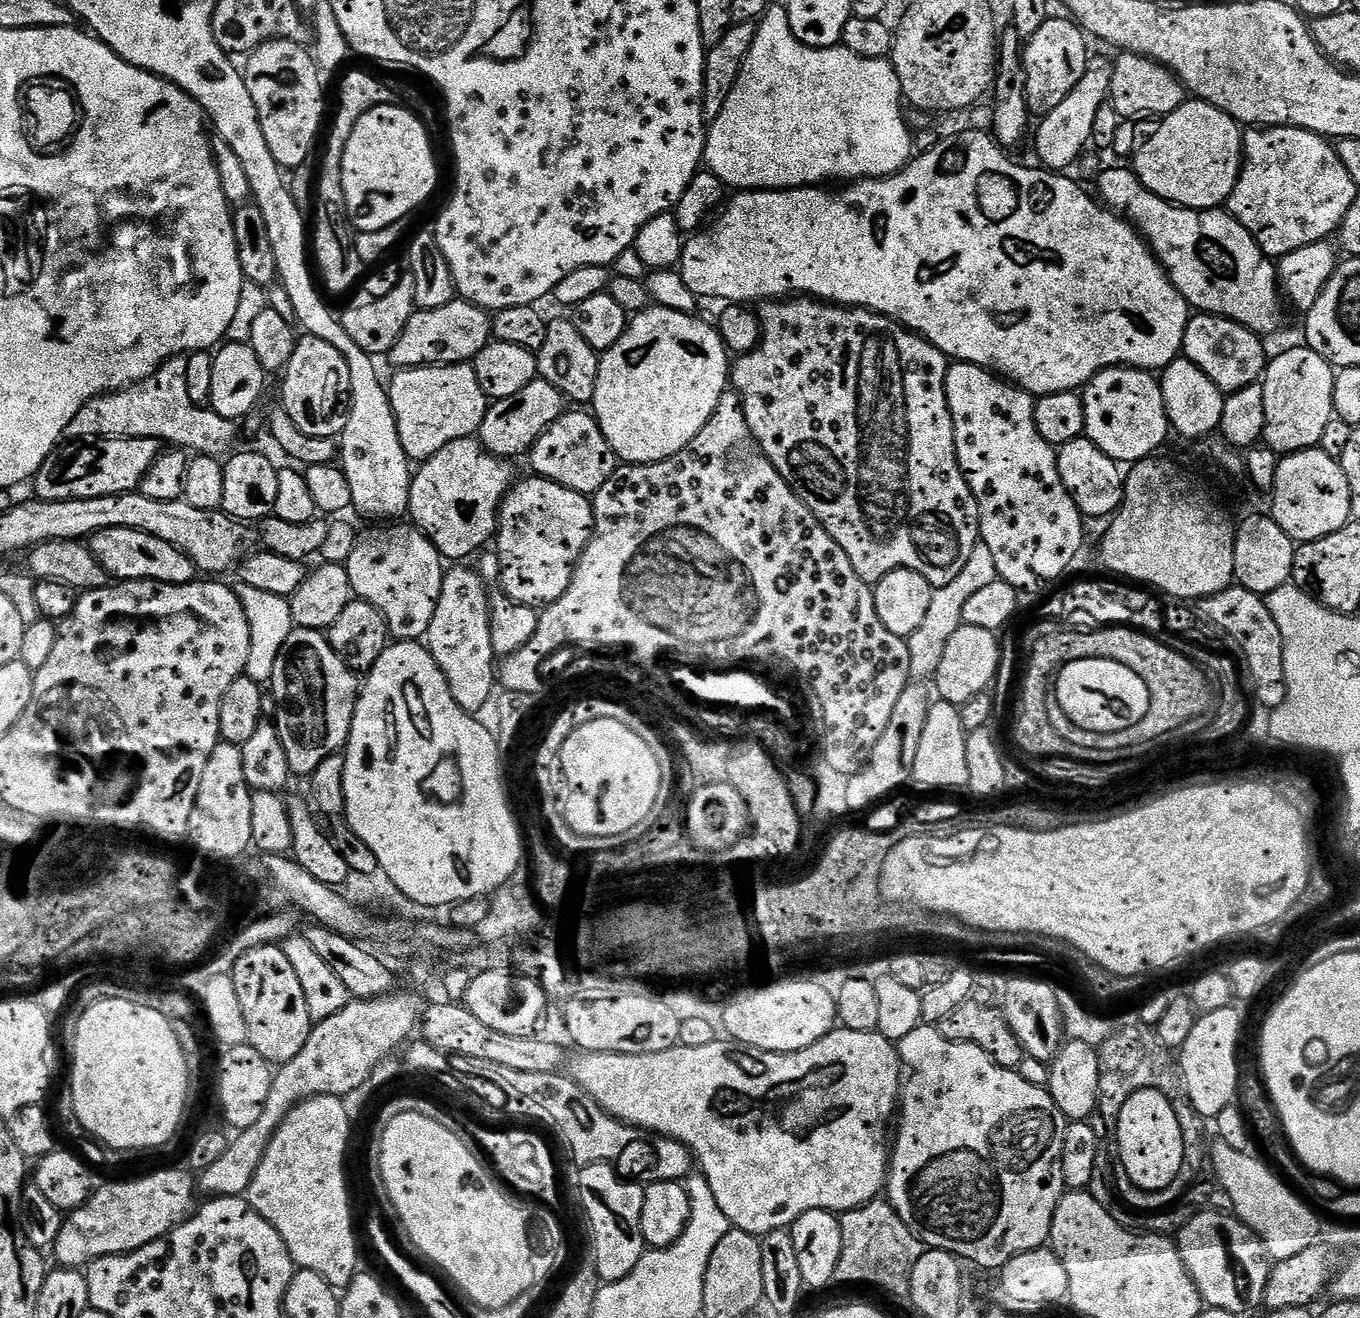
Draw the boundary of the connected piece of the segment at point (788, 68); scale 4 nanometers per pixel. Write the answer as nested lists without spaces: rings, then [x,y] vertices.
[[[773,3],[768,13],[758,22],[756,37],[745,62],[741,67],[740,77],[733,84],[730,96],[722,107],[716,120],[711,121],[707,129],[708,140],[704,143],[704,164],[721,180],[722,184],[732,190],[763,190],[766,188],[807,188],[820,186],[824,180],[844,180],[855,182],[857,180],[878,180],[885,176],[892,176],[907,168],[909,160],[913,159],[912,137],[913,133],[905,120],[906,101],[904,93],[900,91],[898,74],[894,70],[891,59],[875,60],[874,58],[858,58],[858,54],[843,50],[817,50],[798,42],[794,38],[794,30],[790,30],[788,9],[783,3]]]

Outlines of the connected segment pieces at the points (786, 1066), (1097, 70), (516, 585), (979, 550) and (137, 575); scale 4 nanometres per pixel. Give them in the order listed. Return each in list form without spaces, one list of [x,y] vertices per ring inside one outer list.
[[[840,1026],[840,1027],[837,1027],[837,1028],[836,1028],[836,1029],[835,1029],[835,1030],[833,1030],[833,1032],[831,1032],[831,1033],[830,1033],[830,1034],[826,1034],[826,1038],[822,1038],[822,1039],[821,1039],[821,1040],[819,1040],[819,1041],[818,1041],[818,1042],[814,1042],[814,1046],[806,1046],[806,1050],[798,1050],[798,1051],[797,1051],[797,1052],[763,1052],[763,1051],[762,1051],[762,1050],[758,1050],[758,1049],[757,1049],[757,1048],[746,1048],[746,1047],[744,1047],[744,1045],[742,1045],[742,1044],[737,1044],[737,1043],[735,1043],[735,1042],[732,1042],[732,1043],[729,1043],[729,1041],[728,1041],[728,1040],[727,1040],[727,1039],[724,1039],[724,1040],[725,1040],[725,1041],[724,1041],[724,1040],[723,1040],[723,1039],[724,1039],[724,1038],[717,1038],[717,1039],[716,1039],[716,1040],[714,1040],[714,1041],[712,1041],[712,1042],[710,1042],[710,1044],[709,1044],[709,1045],[706,1045],[706,1046],[694,1046],[694,1047],[693,1047],[693,1048],[683,1048],[683,1047],[681,1047],[681,1046],[677,1046],[677,1047],[674,1047],[674,1048],[671,1048],[671,1049],[670,1049],[670,1050],[662,1050],[662,1051],[661,1051],[661,1052],[659,1052],[659,1053],[658,1053],[658,1054],[602,1054],[602,1053],[601,1053],[601,1052],[586,1052],[586,1053],[583,1053],[583,1054],[580,1054],[580,1055],[577,1055],[577,1057],[578,1057],[578,1058],[577,1058],[577,1060],[576,1060],[576,1061],[574,1061],[574,1062],[573,1062],[573,1064],[572,1064],[572,1069],[570,1069],[570,1075],[571,1075],[571,1077],[572,1077],[572,1079],[573,1079],[573,1080],[575,1080],[575,1081],[576,1081],[576,1085],[577,1085],[577,1086],[578,1086],[578,1087],[579,1087],[579,1088],[581,1088],[581,1090],[583,1090],[583,1091],[584,1091],[584,1092],[585,1092],[585,1094],[587,1094],[587,1095],[588,1095],[588,1096],[589,1096],[589,1098],[590,1098],[590,1099],[592,1099],[592,1100],[593,1100],[593,1101],[594,1101],[594,1102],[598,1102],[598,1106],[599,1106],[599,1107],[600,1107],[600,1108],[603,1108],[603,1109],[604,1109],[604,1111],[605,1111],[605,1112],[607,1112],[607,1113],[608,1113],[608,1115],[609,1115],[609,1116],[615,1116],[615,1117],[616,1117],[616,1119],[618,1119],[618,1120],[621,1120],[621,1122],[622,1122],[622,1123],[623,1123],[623,1124],[631,1124],[631,1125],[632,1125],[632,1127],[633,1127],[633,1128],[643,1128],[643,1129],[644,1129],[644,1131],[645,1131],[645,1132],[654,1132],[654,1133],[657,1133],[657,1134],[659,1134],[659,1135],[661,1135],[661,1136],[669,1136],[669,1138],[671,1138],[671,1139],[672,1139],[672,1140],[676,1140],[676,1141],[678,1141],[678,1143],[679,1143],[679,1144],[685,1144],[685,1146],[686,1146],[686,1147],[688,1147],[688,1151],[689,1151],[689,1152],[691,1152],[691,1153],[692,1153],[692,1155],[693,1155],[693,1157],[694,1157],[694,1160],[695,1160],[695,1163],[696,1163],[696,1164],[697,1164],[697,1165],[698,1165],[698,1168],[699,1168],[699,1171],[700,1171],[700,1172],[701,1172],[701,1173],[702,1173],[702,1174],[703,1174],[703,1175],[704,1175],[704,1177],[706,1177],[706,1179],[707,1179],[707,1180],[708,1180],[708,1181],[709,1181],[709,1182],[710,1182],[710,1190],[714,1190],[714,1199],[716,1199],[716,1201],[718,1201],[718,1206],[722,1206],[722,1214],[726,1214],[726,1218],[727,1218],[727,1219],[728,1219],[728,1223],[729,1223],[729,1225],[731,1225],[731,1227],[732,1227],[732,1228],[740,1228],[740,1229],[741,1229],[741,1230],[742,1230],[742,1231],[748,1231],[748,1232],[749,1232],[749,1234],[751,1234],[751,1235],[754,1235],[754,1236],[756,1236],[756,1237],[759,1237],[759,1238],[763,1238],[763,1236],[765,1236],[765,1234],[767,1234],[767,1233],[768,1233],[768,1232],[773,1232],[773,1231],[774,1231],[774,1230],[778,1230],[778,1229],[779,1229],[779,1228],[788,1228],[788,1227],[789,1227],[789,1226],[790,1226],[790,1225],[792,1225],[792,1224],[793,1224],[793,1222],[794,1222],[794,1221],[796,1221],[796,1220],[797,1220],[797,1218],[798,1218],[798,1217],[800,1217],[800,1216],[801,1216],[801,1215],[802,1215],[802,1214],[806,1214],[806,1213],[807,1213],[807,1212],[809,1212],[809,1211],[810,1211],[810,1210],[822,1210],[822,1209],[823,1209],[823,1208],[825,1208],[825,1210],[827,1210],[827,1211],[828,1211],[828,1212],[834,1212],[834,1213],[837,1213],[837,1214],[839,1214],[839,1213],[842,1213],[842,1212],[848,1212],[848,1211],[849,1211],[849,1210],[851,1210],[851,1209],[852,1209],[852,1208],[860,1208],[860,1207],[861,1207],[861,1206],[863,1206],[863,1204],[869,1204],[869,1203],[870,1203],[870,1202],[871,1202],[871,1200],[875,1200],[875,1199],[877,1199],[877,1197],[879,1197],[879,1196],[880,1196],[880,1195],[881,1195],[881,1193],[883,1193],[883,1192],[884,1192],[884,1191],[885,1191],[885,1188],[886,1188],[886,1181],[887,1181],[887,1178],[888,1178],[888,1161],[889,1161],[889,1159],[890,1159],[890,1152],[889,1152],[889,1149],[888,1149],[888,1148],[887,1148],[887,1147],[886,1147],[886,1140],[885,1140],[885,1144],[884,1144],[884,1131],[886,1131],[886,1130],[887,1130],[887,1128],[888,1128],[888,1119],[890,1119],[890,1118],[891,1118],[891,1116],[892,1116],[892,1119],[893,1119],[893,1116],[894,1116],[894,1113],[895,1113],[895,1112],[896,1112],[896,1111],[897,1111],[897,1108],[898,1108],[898,1101],[899,1101],[899,1098],[900,1098],[900,1090],[901,1090],[901,1087],[902,1087],[902,1065],[901,1065],[901,1062],[900,1062],[900,1053],[899,1053],[899,1051],[898,1051],[898,1048],[897,1048],[897,1045],[896,1045],[896,1044],[895,1044],[895,1043],[893,1043],[893,1041],[891,1041],[891,1040],[888,1040],[888,1039],[887,1039],[887,1038],[886,1038],[886,1037],[884,1037],[884,1036],[883,1036],[883,1034],[881,1034],[881,1032],[878,1032],[878,1031],[874,1031],[874,1032],[855,1032],[855,1031],[854,1031],[854,1030],[850,1030],[850,1029],[849,1029],[849,1028],[846,1028],[846,1027],[843,1027],[843,1026]]]
[[[1093,55],[1088,61],[1086,74],[1066,94],[1065,100],[1059,106],[1054,106],[1050,114],[1046,114],[1035,125],[1034,136],[1036,132],[1036,156],[1045,169],[1051,170],[1057,174],[1063,173],[1064,168],[1068,168],[1084,152],[1084,147],[1089,147],[1094,130],[1094,117],[1098,110],[1102,110],[1104,104],[1109,103],[1110,93],[1112,91],[1112,66],[1113,61],[1107,60],[1104,56]]]
[[[535,474],[529,477],[529,480],[517,479],[500,504],[494,548],[500,554],[499,587],[515,604],[540,610],[566,594],[576,564],[592,540],[592,501],[585,493],[570,490],[553,480]]]
[[[981,542],[974,546],[970,559],[966,561],[966,566],[962,566],[958,578],[954,578],[954,582],[933,591],[930,598],[930,607],[928,607],[922,626],[918,626],[918,630],[914,630],[914,634],[910,634],[906,638],[910,650],[910,670],[913,677],[935,677],[938,666],[942,663],[942,654],[946,650],[946,642],[950,642],[950,638],[954,638],[954,630],[958,630],[960,625],[964,623],[962,609],[966,607],[967,600],[977,590],[990,586],[990,582],[994,582],[996,579],[998,577],[994,558],[990,554],[990,549]]]
[[[111,528],[95,532],[90,537],[90,547],[100,565],[107,570],[109,577],[120,582],[157,580],[163,584],[191,584],[198,576],[195,562],[186,554],[182,554],[182,550],[170,546],[170,542],[162,542],[162,538],[154,538],[138,530]]]

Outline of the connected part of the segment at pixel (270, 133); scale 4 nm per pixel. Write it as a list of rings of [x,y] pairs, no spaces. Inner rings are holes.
[[[276,39],[249,53],[247,60],[244,81],[257,107],[266,144],[281,169],[298,168],[310,156],[324,114],[323,77],[316,59],[305,45]]]

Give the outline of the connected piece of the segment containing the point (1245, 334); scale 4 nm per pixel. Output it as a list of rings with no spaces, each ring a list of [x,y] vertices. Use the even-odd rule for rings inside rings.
[[[1198,312],[1188,321],[1183,340],[1183,355],[1203,370],[1222,392],[1231,394],[1257,383],[1263,377],[1268,361],[1264,344],[1265,341],[1255,332],[1234,323],[1233,320],[1212,313]]]

